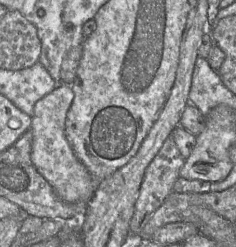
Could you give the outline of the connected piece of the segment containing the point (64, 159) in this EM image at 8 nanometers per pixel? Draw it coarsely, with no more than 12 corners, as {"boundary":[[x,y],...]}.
{"boundary":[[59,83],[35,104],[31,161],[60,199],[98,183],[65,135],[73,99]]}

